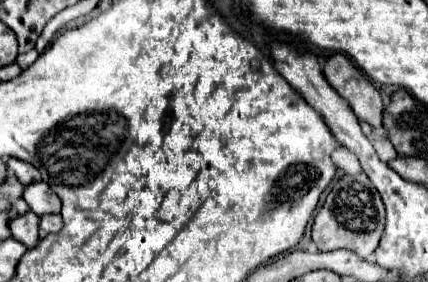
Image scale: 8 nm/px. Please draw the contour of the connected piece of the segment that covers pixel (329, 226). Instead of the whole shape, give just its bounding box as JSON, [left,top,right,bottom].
[311,172,385,260]

